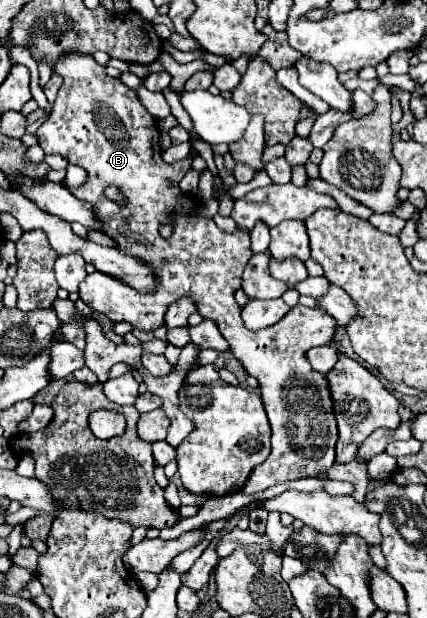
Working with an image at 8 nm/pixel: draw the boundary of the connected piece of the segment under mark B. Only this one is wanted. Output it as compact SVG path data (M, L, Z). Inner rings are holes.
M67 54L63 62L59 62L55 72L63 76L63 86L57 92L57 100L53 102L53 110L49 118L37 130L39 146L47 154L61 154L63 158L69 160L69 164L79 164L81 168L87 170L87 184L77 188L75 196L93 206L95 218L101 222L103 234L113 238L117 248L123 254L129 254L137 260L147 262L155 274L155 290L141 294L139 290L131 288L119 278L113 278L105 272L93 272L79 286L81 300L93 310L103 312L113 322L125 320L133 328L147 332L147 330L157 330L159 326L163 326L163 314L171 302L179 298L191 298L197 306L197 312L203 318L217 322L223 338L229 342L229 350L245 366L245 370L259 380L263 406L267 410L269 424L273 430L269 458L261 466L257 466L257 470L253 470L253 474L249 476L249 482L243 486L241 492L247 496L253 496L275 484L323 476L335 464L337 424L333 418L333 402L329 398L325 374L319 374L311 368L311 364L305 358L305 352L313 346L329 344L335 334L337 320L331 318L323 308L305 308L297 304L275 326L269 326L267 330L257 330L257 332L247 330L241 320L241 306L235 302L235 292L241 286L241 274L253 254L249 248L249 234L241 230L233 234L221 232L211 218L199 216L198 201L191 195L181 192L179 180L191 168L189 166L191 156L173 164L167 164L161 158L157 120L141 104L137 92L127 88L119 78L107 76L105 68L99 66L93 60L93 56ZM111 184L115 184L119 192L125 196L125 204L117 204L105 196L105 190ZM169 220L173 222L173 234L169 238L163 238L161 226Z

